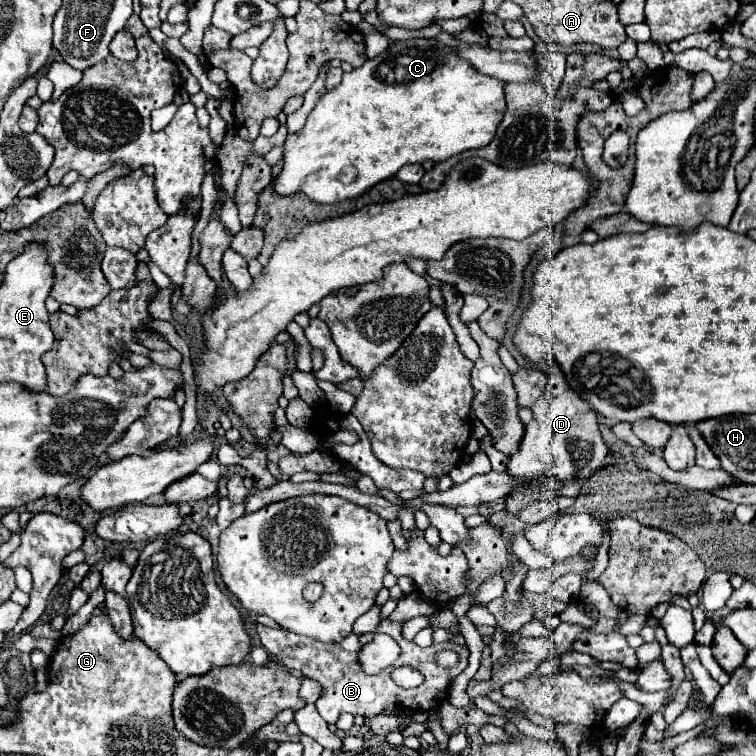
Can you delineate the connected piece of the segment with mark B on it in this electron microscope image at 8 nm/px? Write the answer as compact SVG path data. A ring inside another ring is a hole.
M383 620L377 626L377 632L389 634L401 646L401 656L395 660L395 664L389 670L385 670L385 672L381 672L377 676L367 676L359 668L359 664L357 664L357 650L365 642L373 640L373 634L363 634L363 636L349 634L339 644L323 644L323 642L313 640L313 638L295 634L295 632L267 628L267 626L261 626L261 624L257 624L257 632L259 632L259 638L261 638L263 648L269 652L271 658L275 658L279 664L283 664L289 670L303 672L305 676L317 680L323 686L325 698L317 700L315 706L317 706L319 714L327 722L337 722L339 714L343 714L343 712L361 714L361 716L369 718L369 716L381 714L387 708L399 708L399 706L401 708L415 710L415 712L427 712L427 710L431 710L431 702L439 702L439 700L445 700L447 698L447 682L449 682L449 678L455 678L457 674L461 674L467 668L467 658L469 658L469 650L465 646L457 644L457 642L443 642L443 644L431 644L429 648L419 648L415 642L403 640L403 636L401 636L401 624L395 624L391 620ZM443 650L457 652L459 654L459 662L455 666L451 666L451 668L441 668L441 666L433 664L431 660L435 660L437 652L443 652ZM399 666L417 668L425 676L425 684L421 684L417 688L409 688L409 690L399 688L391 680L391 670L393 668L399 668Z

